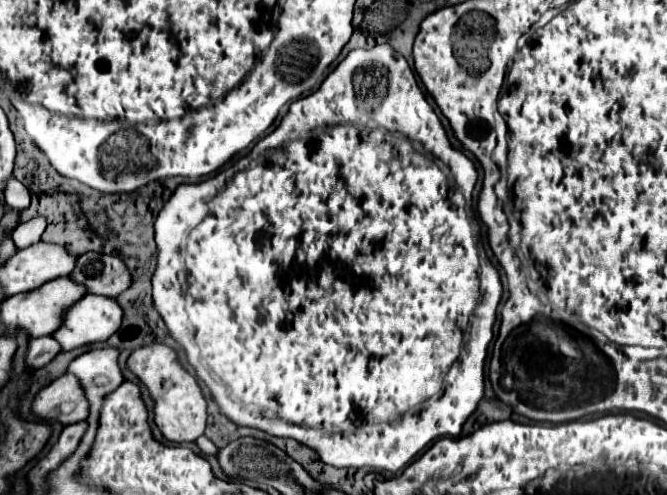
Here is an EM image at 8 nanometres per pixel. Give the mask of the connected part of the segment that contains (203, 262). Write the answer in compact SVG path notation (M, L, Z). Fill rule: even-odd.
M388 43L376 45L372 49L354 49L324 79L318 91L294 101L280 125L270 135L260 139L260 143L256 143L246 157L238 159L232 167L224 169L208 181L202 181L198 185L180 185L174 191L174 195L156 217L158 259L152 275L154 309L164 319L170 336L186 351L188 363L210 389L212 401L218 403L220 413L234 425L254 427L276 437L296 439L298 443L314 449L318 457L332 467L372 467L378 471L396 473L404 469L430 441L448 435L458 437L464 423L476 411L478 403L484 397L482 367L488 345L492 341L492 325L496 321L496 309L503 287L498 271L487 259L481 261L480 272L480 257L472 231L472 217L466 213L466 209L472 207L472 192L476 181L476 165L470 157L452 147L440 117L434 113L432 105L420 91L404 55L394 51ZM378 125L386 125L386 129L394 129L398 133L386 131ZM456 197L463 198L461 202L464 204L460 205L464 207L456 205ZM182 225L194 225L194 229L190 229L190 233L182 233ZM448 373L450 381L446 383Z

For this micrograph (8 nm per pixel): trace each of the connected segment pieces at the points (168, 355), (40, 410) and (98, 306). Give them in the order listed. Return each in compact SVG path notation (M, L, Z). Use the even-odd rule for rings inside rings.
M152 343L130 353L126 367L146 385L154 401L154 423L160 433L174 443L194 441L206 427L206 401L196 379L178 363L176 351L162 343Z
M68 373L36 393L32 411L44 421L58 421L62 425L84 421L88 413L86 401L82 401L82 389L78 389L78 381Z
M84 295L76 303L72 303L66 313L62 315L62 325L52 333L52 337L60 343L62 351L72 351L76 347L84 347L90 343L106 341L122 323L122 309L116 303L116 299L110 297L98 297L98 295Z

